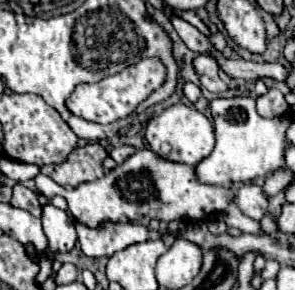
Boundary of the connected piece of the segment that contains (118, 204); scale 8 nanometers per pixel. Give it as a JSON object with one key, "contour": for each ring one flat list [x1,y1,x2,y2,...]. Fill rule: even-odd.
{"contour":[[149,148,137,150,123,164,109,170,103,178,95,182,79,184,73,190,61,188,55,180,45,174,37,174,33,178,39,194,53,198,63,196,69,204,69,212,89,228,101,228,103,224,147,224,149,220,159,222,207,222,227,210,227,206,235,200,235,192,229,186,215,186,199,182,195,168,189,164,179,164,161,158]]}

